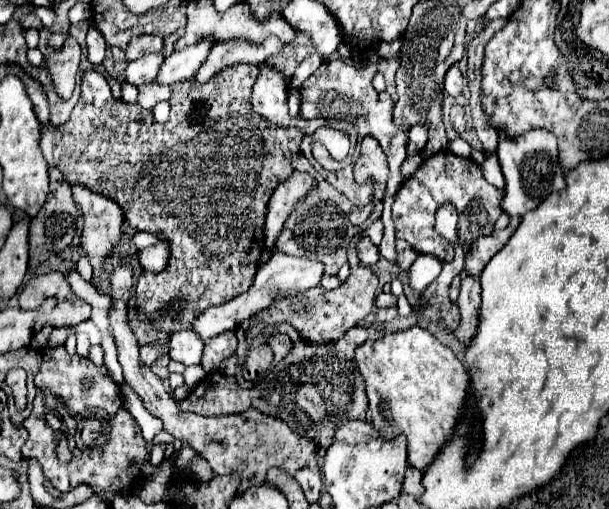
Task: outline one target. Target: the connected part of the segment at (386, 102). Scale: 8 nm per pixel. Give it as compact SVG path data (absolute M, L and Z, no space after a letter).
M371 53L369 57L365 57L363 67L353 67L353 65L345 63L343 59L323 61L323 67L319 71L315 71L309 79L305 79L305 83L299 89L299 95L301 95L299 115L303 119L313 119L313 117L329 119L329 117L349 117L349 115L353 115L353 117L357 117L355 123L359 125L359 131L361 131L359 139L363 139L365 135L371 135L385 149L387 159L389 159L389 167L391 167L391 183L387 183L385 209L383 209L385 235L383 235L383 241L379 245L379 251L387 261L395 263L397 261L397 249L395 249L395 227L393 227L393 221L391 221L391 203L393 203L393 197L399 191L401 183L405 181L405 177L401 177L401 173L399 173L399 165L401 165L401 161L405 159L405 153L407 153L409 128L405 127L404 131L401 131L399 127L395 127L393 111L391 111L391 97L385 91L377 93L373 89L371 81L379 71L379 61L381 61L381 57L377 53Z

